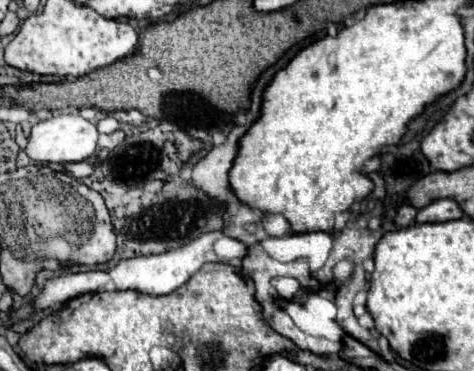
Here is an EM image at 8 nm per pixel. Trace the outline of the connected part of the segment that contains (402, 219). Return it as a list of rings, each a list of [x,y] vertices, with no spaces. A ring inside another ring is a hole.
[[[403,204],[397,212],[397,224],[399,226],[409,226],[415,222],[415,214],[417,214],[417,208],[413,208],[411,204]]]

